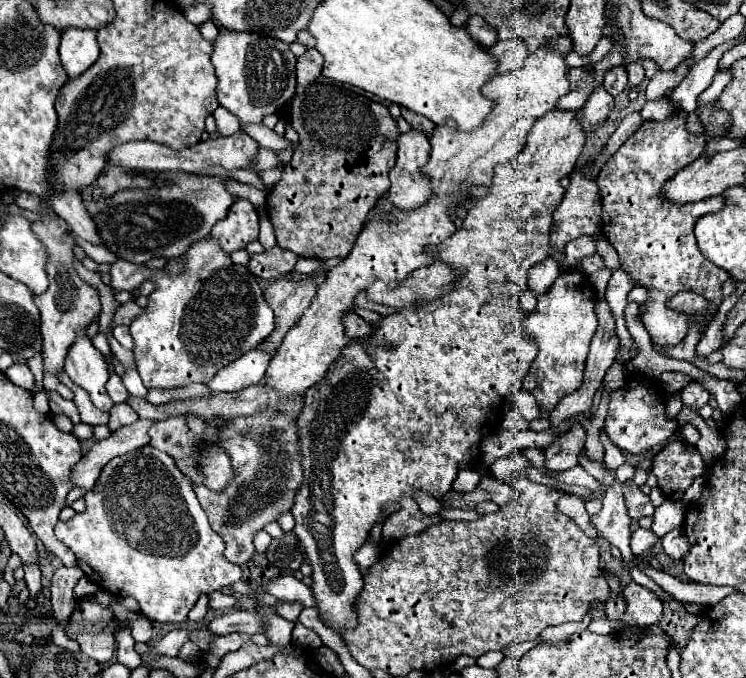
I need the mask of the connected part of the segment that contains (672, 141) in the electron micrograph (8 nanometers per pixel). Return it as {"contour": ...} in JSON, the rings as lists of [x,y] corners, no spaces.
{"contour":[[[677,110],[663,122],[643,122],[643,126],[627,138],[619,152],[609,158],[597,178],[603,202],[601,230],[619,252],[623,270],[633,276],[635,284],[649,288],[651,298],[643,304],[643,326],[651,334],[653,342],[661,346],[673,346],[681,342],[687,334],[689,324],[689,318],[685,314],[673,312],[665,306],[667,298],[683,290],[693,290],[697,294],[703,294],[711,302],[711,308],[715,312],[715,306],[719,306],[723,300],[723,294],[719,292],[721,284],[729,280],[729,274],[725,270],[721,270],[701,254],[693,234],[697,218],[721,210],[723,198],[713,196],[699,204],[669,206],[659,196],[661,182],[665,182],[665,178],[671,178],[679,168],[699,158],[703,146],[705,138],[689,134],[685,130],[685,112]]]}

